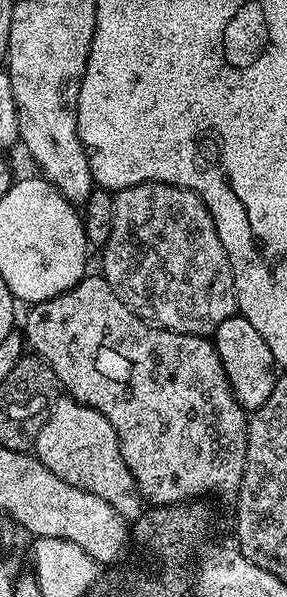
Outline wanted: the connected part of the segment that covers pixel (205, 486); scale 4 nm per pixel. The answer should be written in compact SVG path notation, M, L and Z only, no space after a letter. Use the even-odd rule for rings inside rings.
M101 274L83 276L79 284L72 286L72 290L68 290L56 298L48 298L44 302L35 304L27 312L30 313L26 316L25 343L29 347L31 344L35 348L31 349L46 361L46 365L56 374L59 385L65 391L67 388L70 391L67 393L73 399L80 401L81 404L90 404L96 410L100 410L100 414L104 414L104 418L108 418L108 422L112 422L112 430L116 430L116 438L120 444L120 454L136 482L143 501L157 506L159 504L194 502L199 498L206 498L202 496L212 495L213 492L218 496L230 497L237 493L244 474L244 462L246 461L248 412L247 409L240 406L240 402L234 397L234 392L224 374L224 366L220 362L220 354L216 350L213 339L184 334L183 332L164 332L161 328L155 328L147 324L139 316L135 316L134 313L127 310L124 302L120 302L120 298L116 298L112 286L108 286L108 282Z

